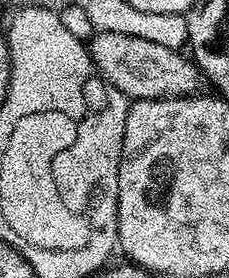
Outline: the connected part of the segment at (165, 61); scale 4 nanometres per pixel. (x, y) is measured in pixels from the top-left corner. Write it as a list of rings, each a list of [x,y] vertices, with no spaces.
[[[100,31],[95,33],[93,37],[94,39],[89,39],[88,42],[90,59],[94,62],[98,73],[122,94],[125,94],[127,99],[184,98],[187,94],[197,94],[203,89],[202,71],[194,65],[193,61],[185,53],[156,44],[155,41],[144,40],[143,37],[125,35],[119,32]]]

